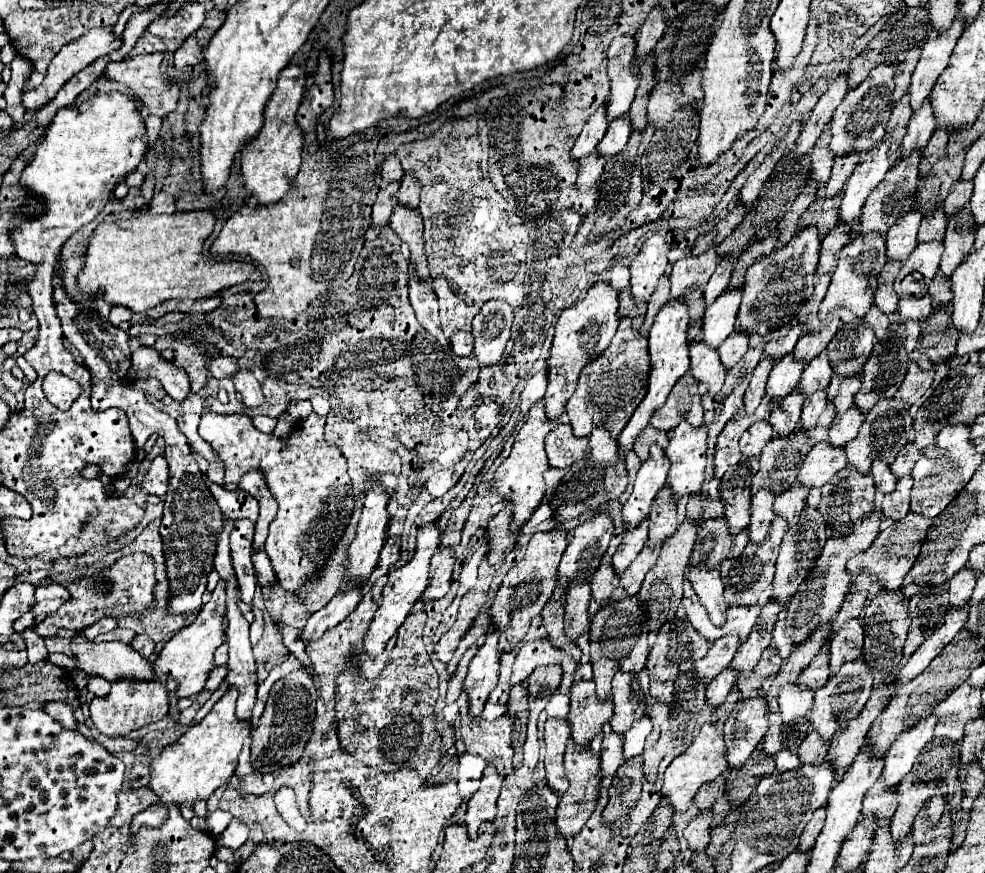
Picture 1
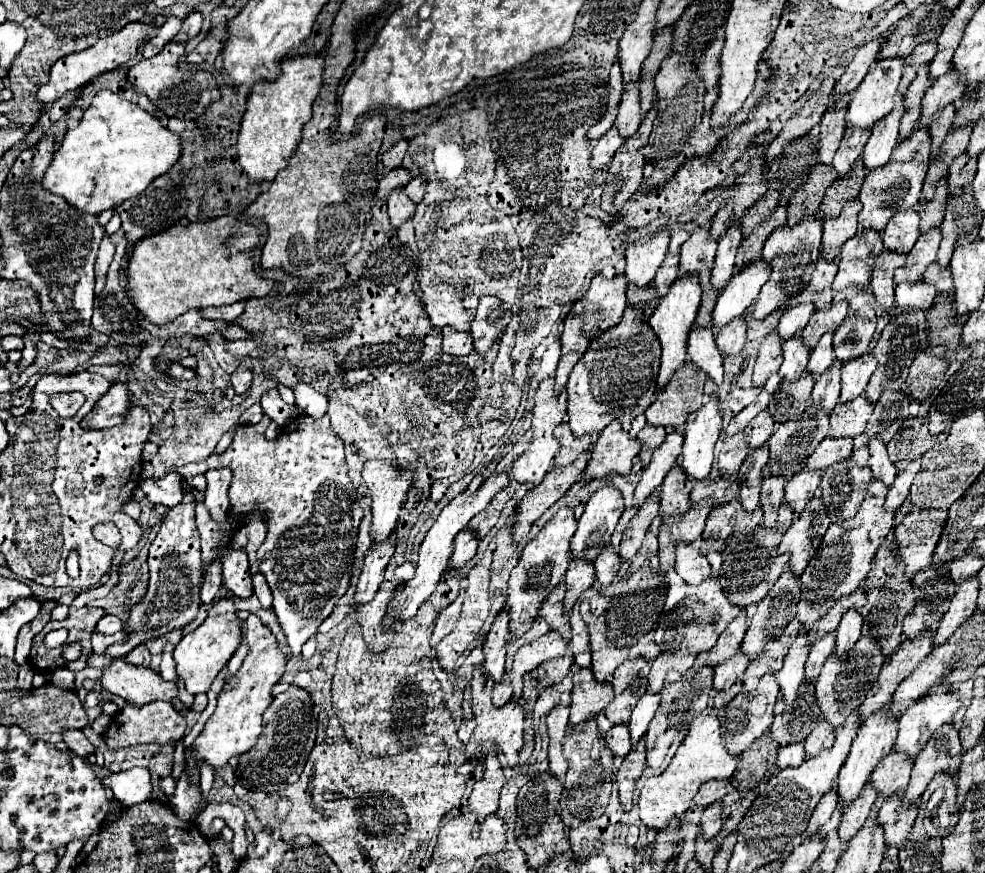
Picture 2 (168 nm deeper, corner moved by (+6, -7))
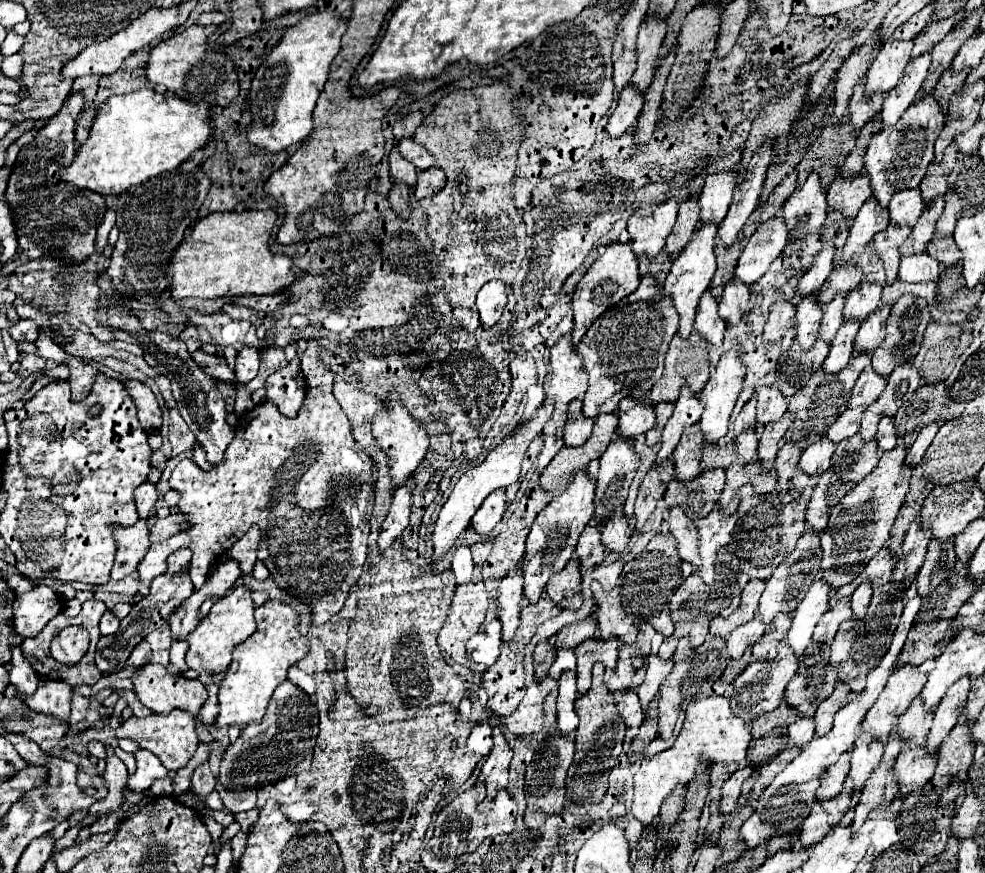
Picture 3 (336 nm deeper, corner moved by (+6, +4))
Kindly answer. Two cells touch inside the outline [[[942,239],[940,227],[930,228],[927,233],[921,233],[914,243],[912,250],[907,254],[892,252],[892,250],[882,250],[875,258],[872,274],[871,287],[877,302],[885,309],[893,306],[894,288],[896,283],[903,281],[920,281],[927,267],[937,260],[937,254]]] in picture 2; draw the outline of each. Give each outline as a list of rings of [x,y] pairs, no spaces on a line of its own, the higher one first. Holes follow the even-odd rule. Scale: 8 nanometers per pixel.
[[[933,227],[927,233],[921,233],[912,250],[906,254],[904,266],[895,269],[894,283],[922,280],[927,267],[937,260],[941,239],[940,227]]]
[[[882,250],[875,258],[872,274],[871,287],[877,302],[885,309],[893,306],[894,303],[894,272],[900,266],[904,266],[906,254]]]

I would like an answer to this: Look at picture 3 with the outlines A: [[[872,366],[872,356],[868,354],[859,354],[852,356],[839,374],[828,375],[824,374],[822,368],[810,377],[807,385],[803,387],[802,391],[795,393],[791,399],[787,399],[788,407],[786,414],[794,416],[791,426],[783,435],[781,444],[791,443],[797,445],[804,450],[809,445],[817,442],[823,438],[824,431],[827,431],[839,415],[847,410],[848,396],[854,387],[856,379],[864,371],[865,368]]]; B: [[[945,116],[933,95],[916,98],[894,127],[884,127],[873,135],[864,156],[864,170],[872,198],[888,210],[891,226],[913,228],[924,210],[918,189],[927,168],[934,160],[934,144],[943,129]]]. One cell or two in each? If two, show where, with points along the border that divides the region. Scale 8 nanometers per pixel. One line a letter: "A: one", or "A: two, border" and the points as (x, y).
A: one
B: two, border (917, 188), (899, 190), (890, 199), (886, 207)

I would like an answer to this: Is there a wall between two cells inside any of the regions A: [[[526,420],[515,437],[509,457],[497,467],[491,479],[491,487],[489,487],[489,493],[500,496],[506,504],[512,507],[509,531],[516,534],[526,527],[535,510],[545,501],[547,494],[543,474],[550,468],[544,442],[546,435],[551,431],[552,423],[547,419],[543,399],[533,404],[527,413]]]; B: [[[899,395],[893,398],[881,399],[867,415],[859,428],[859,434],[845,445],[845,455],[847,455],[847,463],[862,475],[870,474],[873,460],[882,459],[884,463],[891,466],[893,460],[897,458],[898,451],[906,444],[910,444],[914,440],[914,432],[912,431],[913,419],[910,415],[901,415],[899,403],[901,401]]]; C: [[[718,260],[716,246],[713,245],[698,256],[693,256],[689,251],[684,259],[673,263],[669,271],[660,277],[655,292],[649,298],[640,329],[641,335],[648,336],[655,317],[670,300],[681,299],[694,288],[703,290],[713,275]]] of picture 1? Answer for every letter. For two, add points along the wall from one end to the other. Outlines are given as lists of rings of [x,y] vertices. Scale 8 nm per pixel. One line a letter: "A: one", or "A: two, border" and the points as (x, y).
A: one
B: one
C: two, border (669, 271), (667, 278), (671, 299)

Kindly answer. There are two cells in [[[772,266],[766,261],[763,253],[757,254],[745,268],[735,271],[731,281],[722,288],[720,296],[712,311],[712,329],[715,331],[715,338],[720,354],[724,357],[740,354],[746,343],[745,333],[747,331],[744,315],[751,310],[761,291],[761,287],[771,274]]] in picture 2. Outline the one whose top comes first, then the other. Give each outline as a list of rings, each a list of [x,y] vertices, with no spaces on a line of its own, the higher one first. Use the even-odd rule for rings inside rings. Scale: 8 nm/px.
[[[763,253],[757,254],[741,271],[735,271],[731,281],[721,289],[712,311],[714,331],[751,310],[771,271],[772,266],[766,261]]]
[[[744,316],[733,318],[727,325],[715,331],[715,338],[720,354],[724,357],[740,354],[746,343],[747,331]]]

